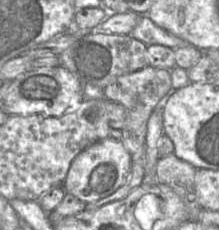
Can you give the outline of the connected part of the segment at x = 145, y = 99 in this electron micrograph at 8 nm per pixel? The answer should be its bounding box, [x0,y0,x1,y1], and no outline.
[104,65,172,165]

